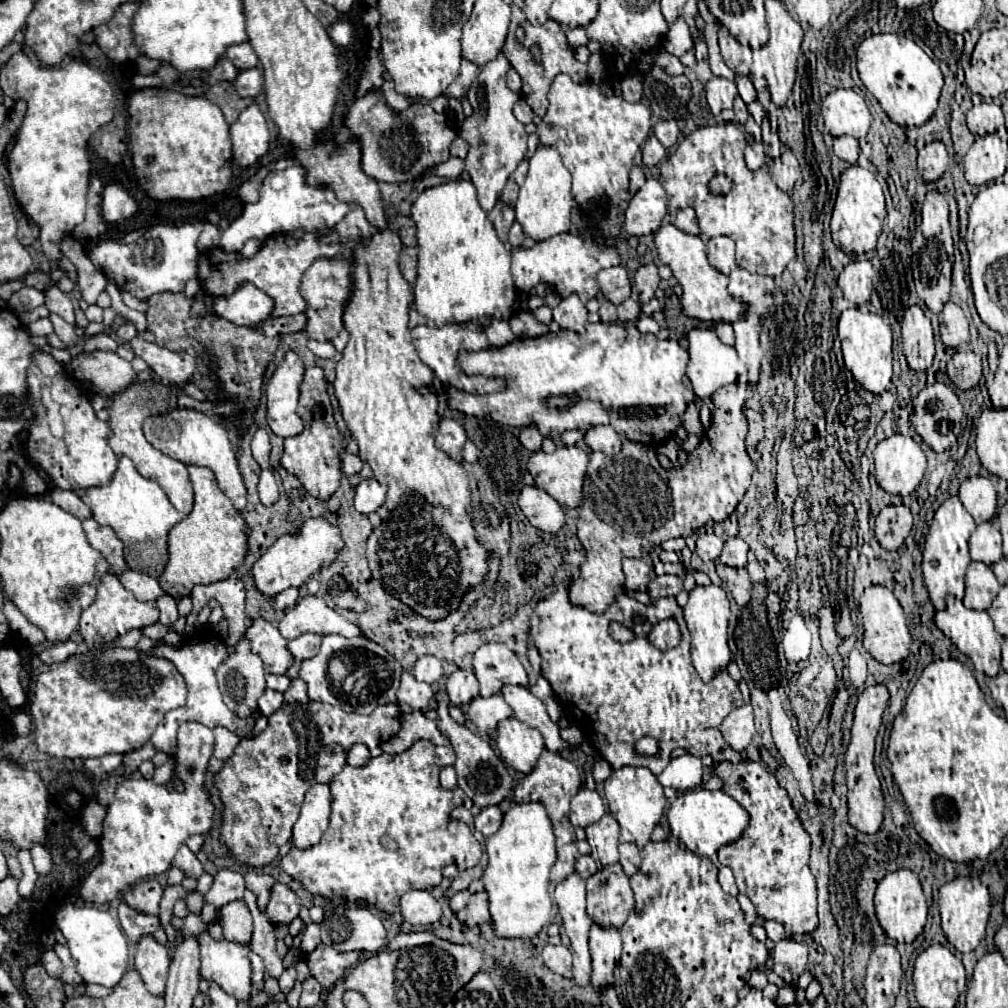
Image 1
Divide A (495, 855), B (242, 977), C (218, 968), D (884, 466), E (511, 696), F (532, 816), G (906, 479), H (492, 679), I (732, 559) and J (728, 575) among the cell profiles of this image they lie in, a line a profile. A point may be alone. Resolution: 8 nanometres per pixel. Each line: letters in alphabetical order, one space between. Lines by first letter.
A F
B C
D G
E
H
I
J

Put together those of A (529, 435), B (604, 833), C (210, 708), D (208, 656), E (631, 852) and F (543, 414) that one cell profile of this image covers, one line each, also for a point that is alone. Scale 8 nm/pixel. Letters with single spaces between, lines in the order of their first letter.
A
B
C D
E
F

